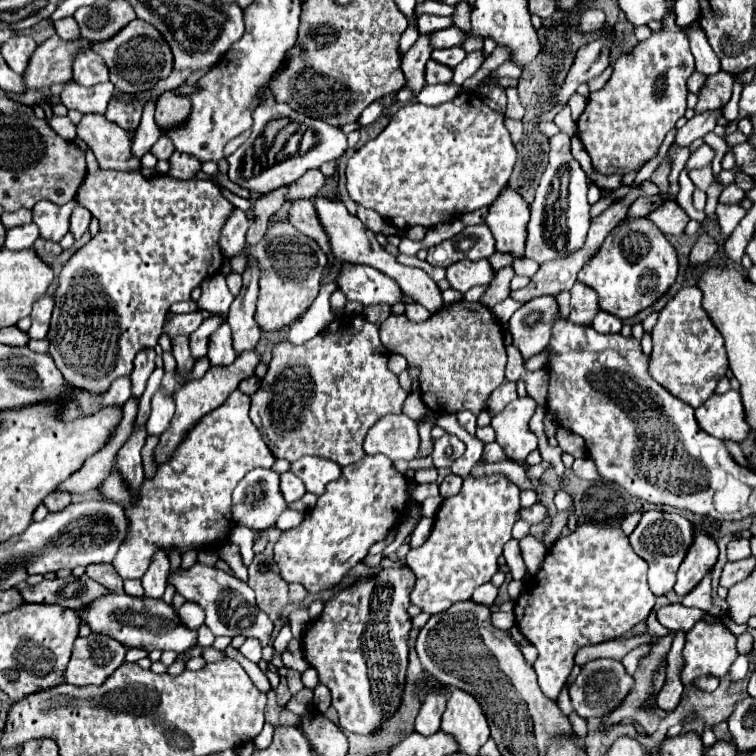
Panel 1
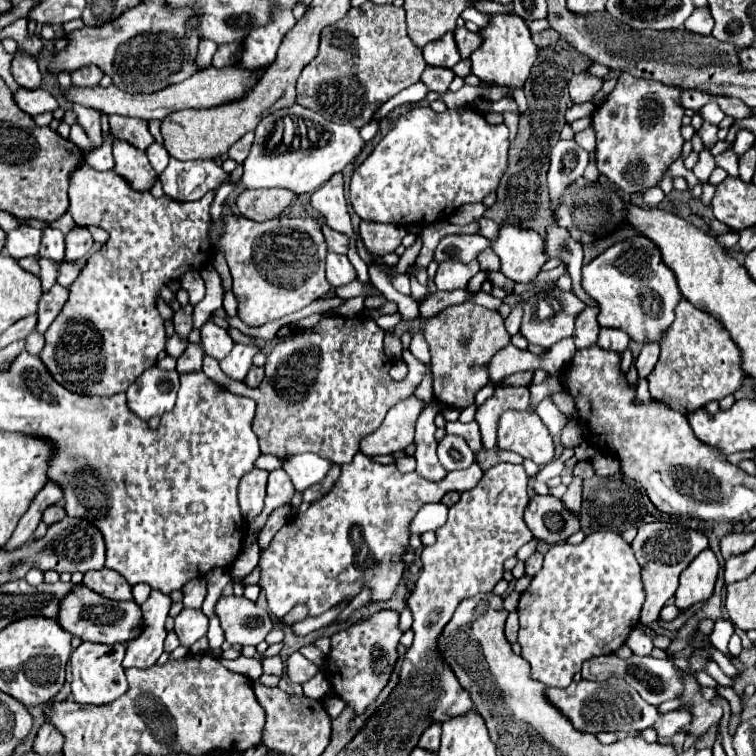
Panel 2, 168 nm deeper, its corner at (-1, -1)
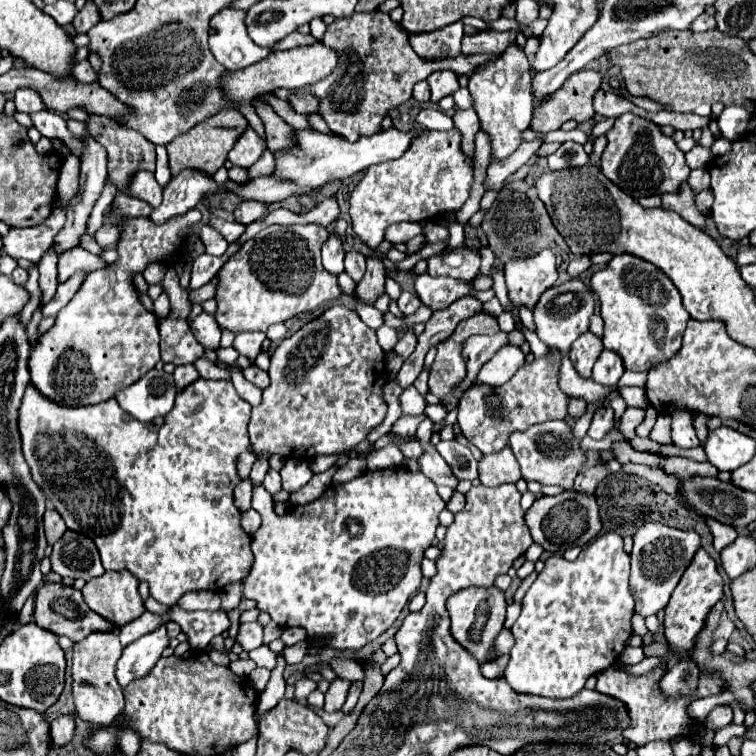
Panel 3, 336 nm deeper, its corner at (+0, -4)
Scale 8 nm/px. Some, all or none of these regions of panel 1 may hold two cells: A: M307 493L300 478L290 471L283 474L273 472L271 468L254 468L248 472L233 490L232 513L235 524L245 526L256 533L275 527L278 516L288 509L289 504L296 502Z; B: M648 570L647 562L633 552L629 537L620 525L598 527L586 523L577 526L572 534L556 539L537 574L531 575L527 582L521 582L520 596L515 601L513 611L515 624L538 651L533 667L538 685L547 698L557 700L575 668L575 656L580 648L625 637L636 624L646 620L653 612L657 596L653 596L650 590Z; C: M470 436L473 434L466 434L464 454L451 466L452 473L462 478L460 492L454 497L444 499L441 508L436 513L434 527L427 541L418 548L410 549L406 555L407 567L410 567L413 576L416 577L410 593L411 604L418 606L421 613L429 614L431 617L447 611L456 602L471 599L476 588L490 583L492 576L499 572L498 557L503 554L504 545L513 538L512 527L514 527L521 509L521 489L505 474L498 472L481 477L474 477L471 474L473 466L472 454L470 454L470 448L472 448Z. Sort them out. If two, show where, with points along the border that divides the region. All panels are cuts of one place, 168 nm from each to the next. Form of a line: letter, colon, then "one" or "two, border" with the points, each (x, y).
A: two, border (279, 475), (280, 495), (288, 504)
B: one
C: one

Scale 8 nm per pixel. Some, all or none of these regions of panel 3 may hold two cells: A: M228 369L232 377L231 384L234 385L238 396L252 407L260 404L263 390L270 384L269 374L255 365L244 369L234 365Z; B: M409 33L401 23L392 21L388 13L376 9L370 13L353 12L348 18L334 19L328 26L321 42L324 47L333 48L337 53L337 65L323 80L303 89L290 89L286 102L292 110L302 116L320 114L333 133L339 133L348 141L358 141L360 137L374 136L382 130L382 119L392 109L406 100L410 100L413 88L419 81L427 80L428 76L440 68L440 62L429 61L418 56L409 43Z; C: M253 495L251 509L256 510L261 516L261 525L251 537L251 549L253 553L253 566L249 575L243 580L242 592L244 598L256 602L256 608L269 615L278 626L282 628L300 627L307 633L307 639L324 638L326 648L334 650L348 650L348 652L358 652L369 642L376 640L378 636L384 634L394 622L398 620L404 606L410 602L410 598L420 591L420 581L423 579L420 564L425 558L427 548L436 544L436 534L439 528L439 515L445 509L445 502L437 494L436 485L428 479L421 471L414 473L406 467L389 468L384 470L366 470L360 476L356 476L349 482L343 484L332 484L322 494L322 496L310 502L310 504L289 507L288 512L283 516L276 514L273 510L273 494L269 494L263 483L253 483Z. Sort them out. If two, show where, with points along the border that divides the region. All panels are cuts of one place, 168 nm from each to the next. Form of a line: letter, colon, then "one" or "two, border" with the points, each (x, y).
A: two, border (241, 369), (242, 375), (262, 390)
B: two, border (302, 89), (309, 90), (318, 98), (319, 113)
C: one

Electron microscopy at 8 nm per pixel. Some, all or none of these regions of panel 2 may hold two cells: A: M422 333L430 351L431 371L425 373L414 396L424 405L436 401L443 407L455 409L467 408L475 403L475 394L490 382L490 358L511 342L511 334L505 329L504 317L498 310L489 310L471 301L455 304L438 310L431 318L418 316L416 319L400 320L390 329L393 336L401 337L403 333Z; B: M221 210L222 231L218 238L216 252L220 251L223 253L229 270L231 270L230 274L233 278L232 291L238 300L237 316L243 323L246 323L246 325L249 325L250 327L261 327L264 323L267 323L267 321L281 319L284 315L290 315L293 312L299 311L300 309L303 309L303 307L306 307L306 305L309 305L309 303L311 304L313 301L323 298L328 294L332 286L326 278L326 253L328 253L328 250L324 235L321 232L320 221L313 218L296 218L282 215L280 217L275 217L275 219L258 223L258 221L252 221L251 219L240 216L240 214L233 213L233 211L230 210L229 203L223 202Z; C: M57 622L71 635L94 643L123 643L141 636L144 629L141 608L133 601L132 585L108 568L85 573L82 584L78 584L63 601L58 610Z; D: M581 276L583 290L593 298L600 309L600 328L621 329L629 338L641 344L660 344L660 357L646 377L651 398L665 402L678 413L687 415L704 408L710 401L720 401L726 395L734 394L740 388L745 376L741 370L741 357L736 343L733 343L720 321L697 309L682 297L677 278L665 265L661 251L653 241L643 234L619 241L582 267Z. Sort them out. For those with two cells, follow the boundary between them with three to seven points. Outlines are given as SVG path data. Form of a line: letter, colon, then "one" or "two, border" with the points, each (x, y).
A: two, border (430, 371), (432, 374), (432, 394), (434, 400)
B: one
C: two, border (82, 584), (110, 599), (132, 600)
D: two, border (682, 297), (673, 309), (674, 318), (672, 322), (660, 336), (660, 343)

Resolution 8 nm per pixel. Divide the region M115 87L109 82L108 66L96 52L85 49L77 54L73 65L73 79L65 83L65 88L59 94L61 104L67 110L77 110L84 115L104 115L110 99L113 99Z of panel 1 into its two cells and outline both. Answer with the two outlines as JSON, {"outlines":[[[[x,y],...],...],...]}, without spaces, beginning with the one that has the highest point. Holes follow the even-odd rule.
{"outlines":[[[[85,49],[79,52],[74,60],[72,80],[84,87],[109,82],[108,66],[96,52]]],[[[71,80],[65,83],[59,97],[67,110],[77,110],[84,115],[104,115],[113,93],[115,87],[110,82],[84,87]]]]}

